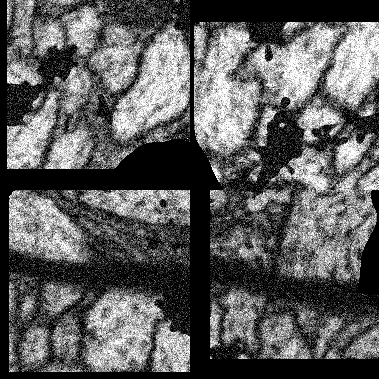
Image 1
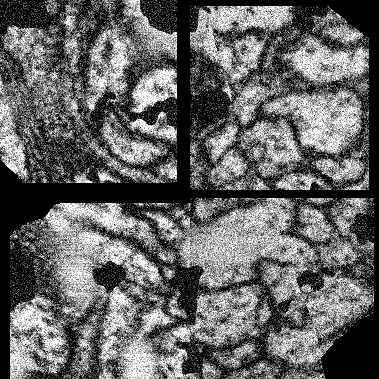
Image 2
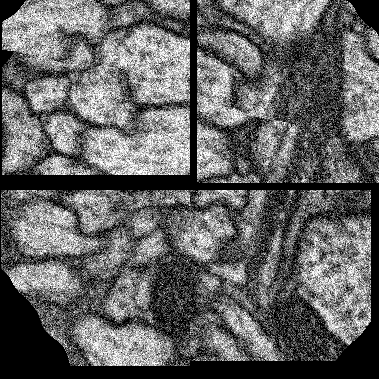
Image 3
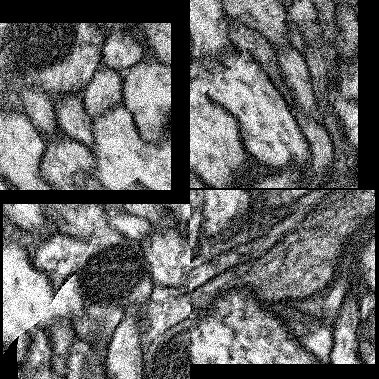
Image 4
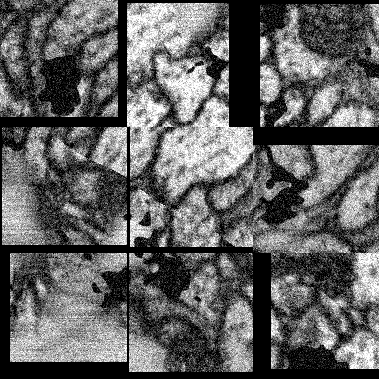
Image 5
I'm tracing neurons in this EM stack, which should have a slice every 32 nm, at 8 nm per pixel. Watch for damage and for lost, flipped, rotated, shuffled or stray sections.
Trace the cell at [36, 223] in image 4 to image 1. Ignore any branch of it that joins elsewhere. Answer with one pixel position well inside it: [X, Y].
[67, 158]

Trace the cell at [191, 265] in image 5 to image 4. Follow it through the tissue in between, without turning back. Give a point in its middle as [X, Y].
[175, 262]

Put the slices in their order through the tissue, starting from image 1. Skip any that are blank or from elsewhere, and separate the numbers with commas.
1, 3, 2, 4, 5

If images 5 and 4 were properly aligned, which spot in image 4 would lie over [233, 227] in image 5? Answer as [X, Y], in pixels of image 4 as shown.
[175, 237]

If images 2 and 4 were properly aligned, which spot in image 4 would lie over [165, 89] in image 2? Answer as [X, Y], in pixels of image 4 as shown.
[262, 136]

